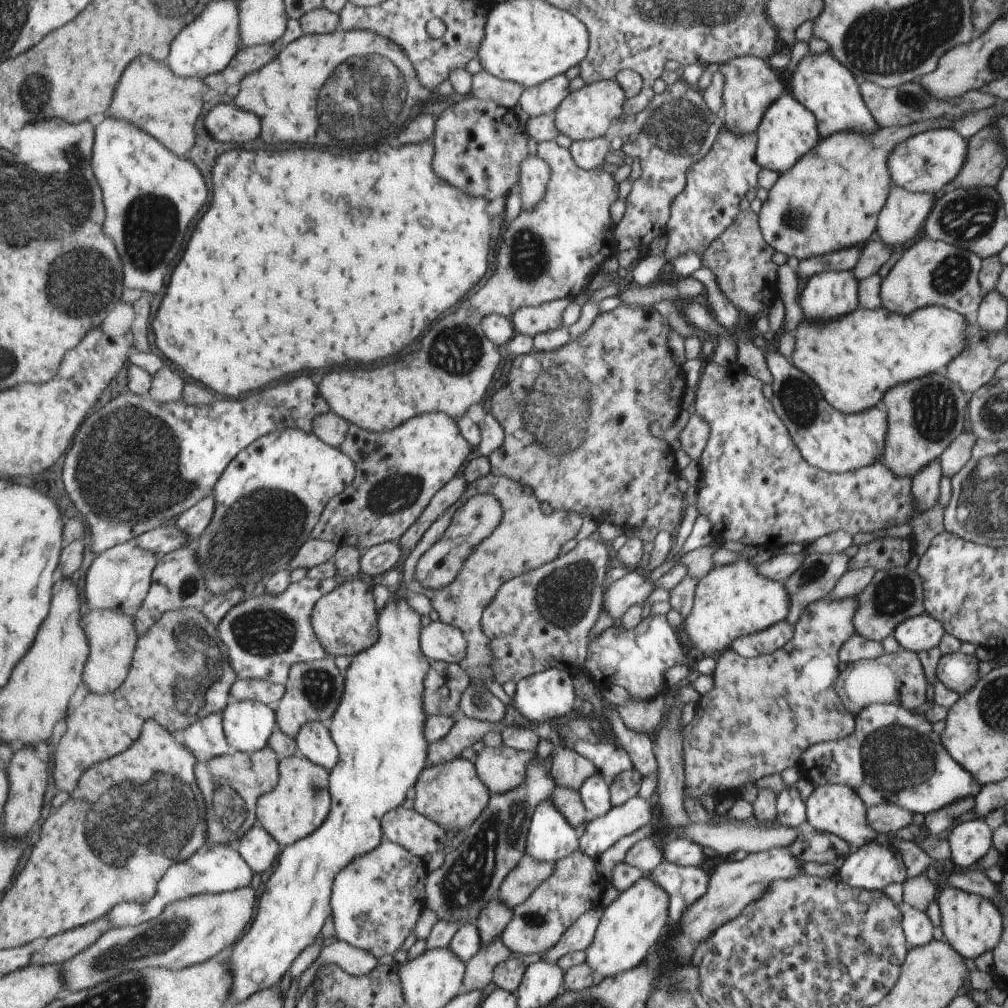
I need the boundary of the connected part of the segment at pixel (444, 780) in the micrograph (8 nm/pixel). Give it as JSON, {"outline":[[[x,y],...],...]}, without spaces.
{"outline":[[[462,756],[448,763],[429,766],[416,784],[413,798],[415,812],[438,824],[444,831],[465,831],[491,805],[492,792],[483,784],[474,761]]]}

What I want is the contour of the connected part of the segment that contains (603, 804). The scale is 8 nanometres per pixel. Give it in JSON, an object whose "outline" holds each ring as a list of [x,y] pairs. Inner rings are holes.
{"outline":[[[598,772],[590,776],[578,792],[591,818],[602,817],[613,808],[609,785]]]}

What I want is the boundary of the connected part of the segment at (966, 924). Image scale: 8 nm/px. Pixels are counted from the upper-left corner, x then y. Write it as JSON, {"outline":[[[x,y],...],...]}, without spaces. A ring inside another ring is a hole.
{"outline":[[[952,886],[937,895],[941,912],[941,926],[948,944],[964,958],[976,959],[980,954],[993,950],[1002,932],[1002,912],[986,896],[976,896]]]}

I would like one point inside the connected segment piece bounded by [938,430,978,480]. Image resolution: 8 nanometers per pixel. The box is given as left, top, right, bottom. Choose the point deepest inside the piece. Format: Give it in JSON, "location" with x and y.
{"location":[958,454]}

